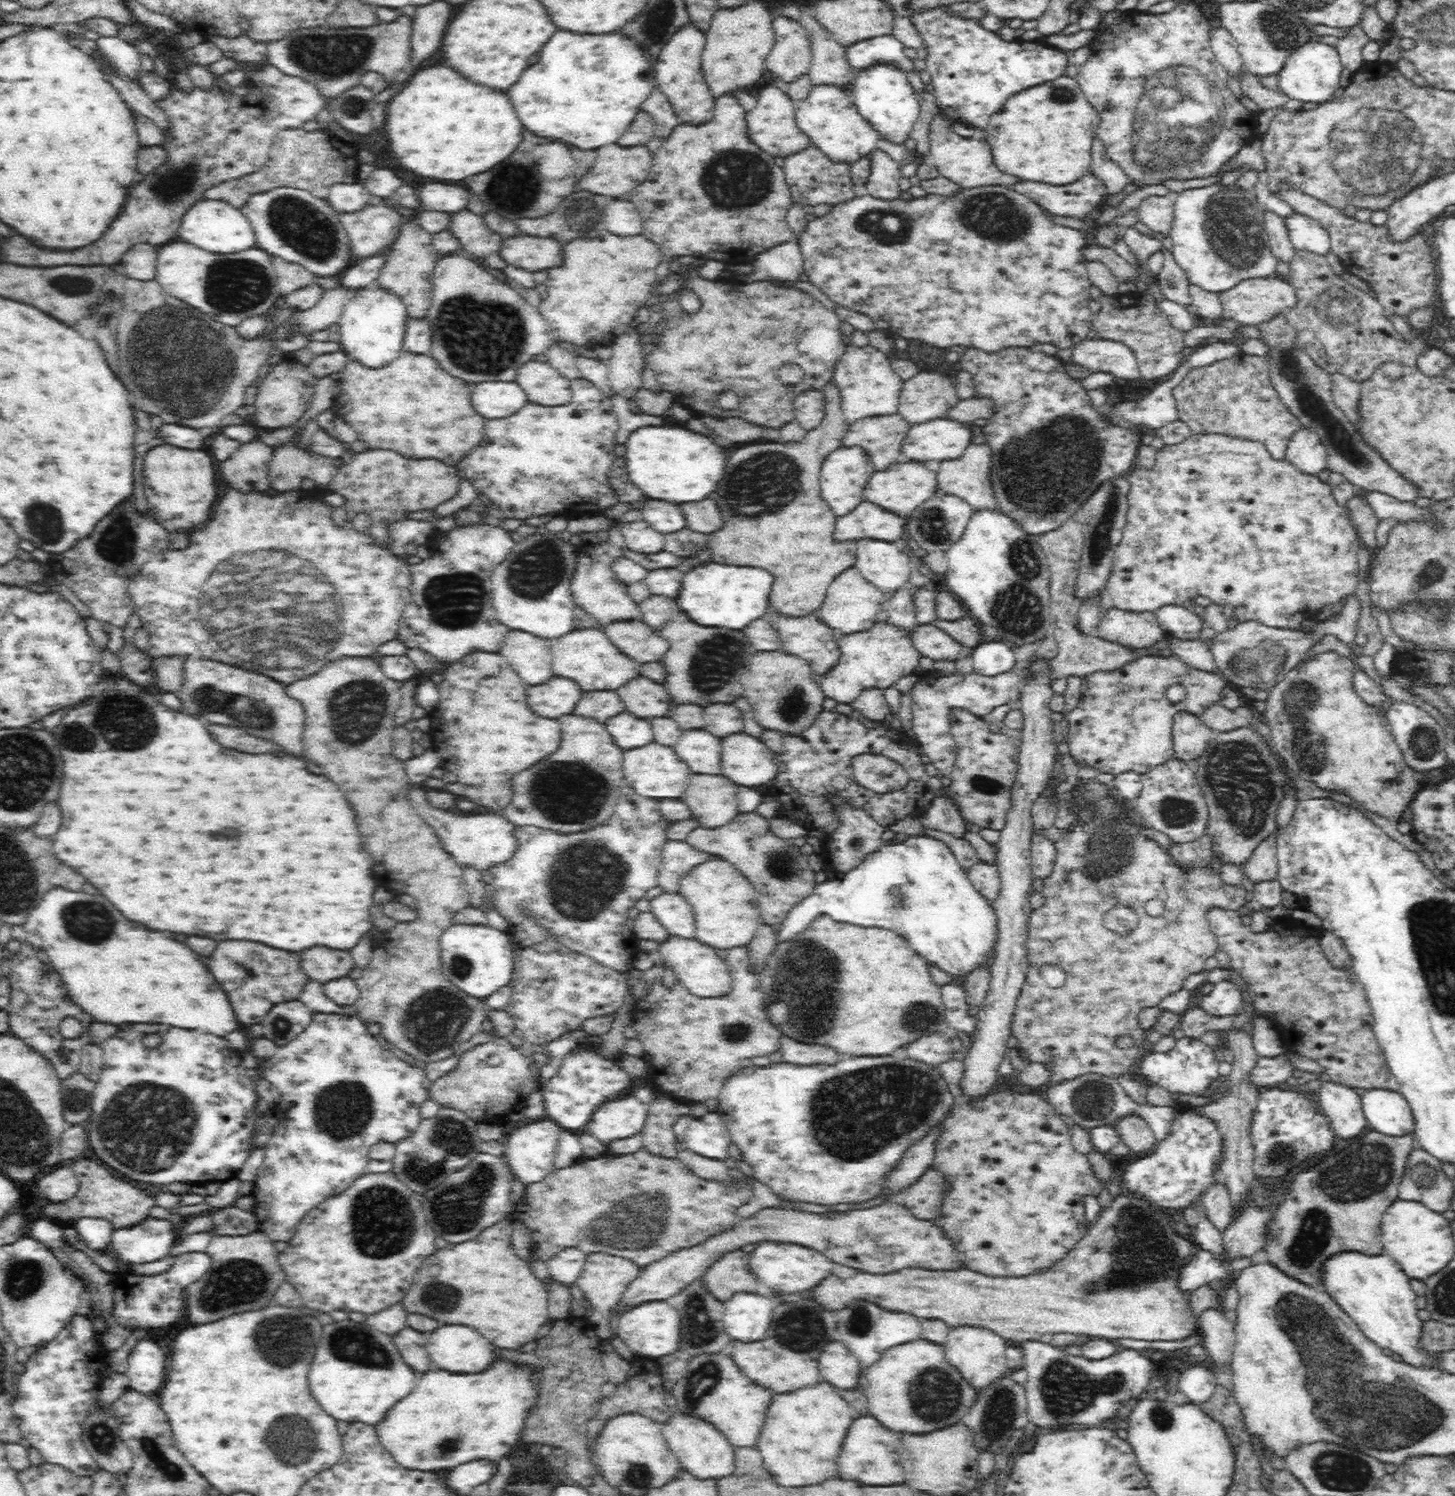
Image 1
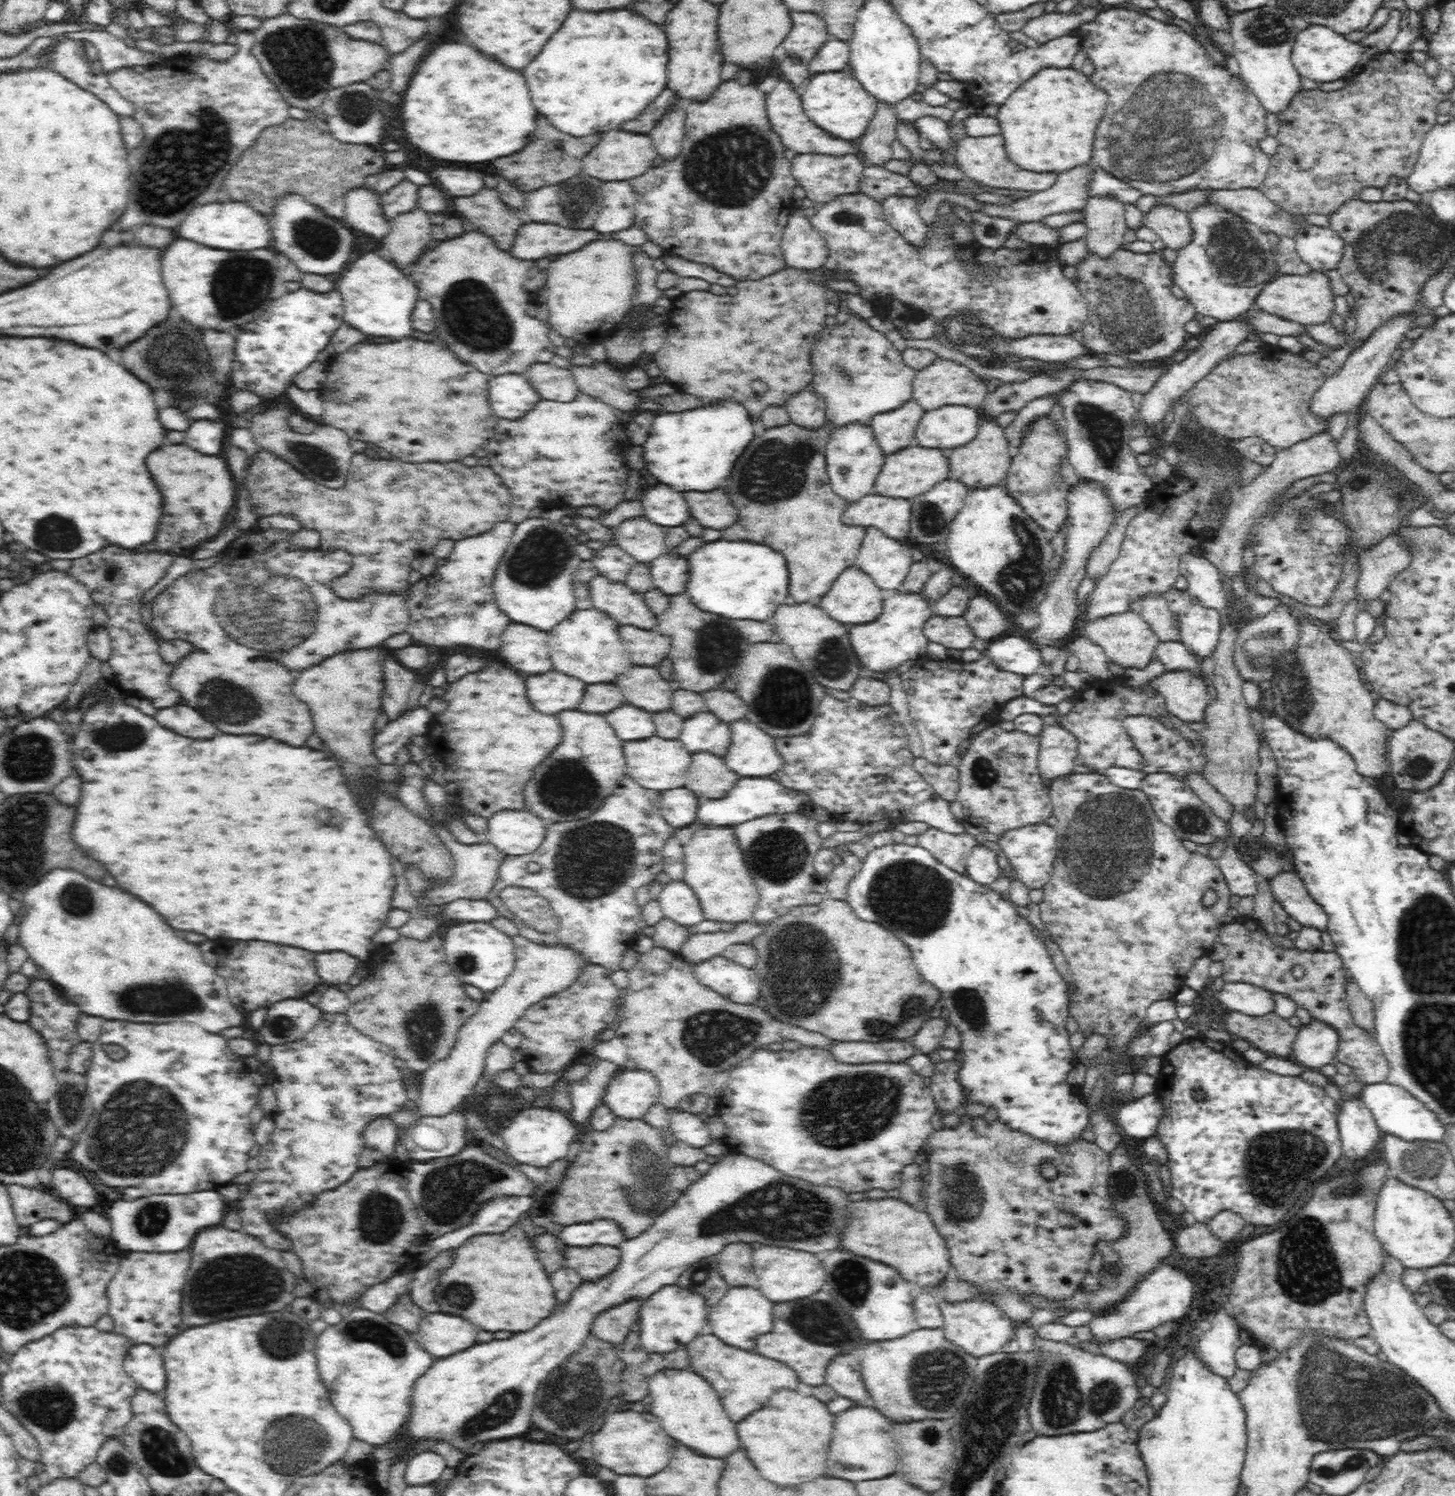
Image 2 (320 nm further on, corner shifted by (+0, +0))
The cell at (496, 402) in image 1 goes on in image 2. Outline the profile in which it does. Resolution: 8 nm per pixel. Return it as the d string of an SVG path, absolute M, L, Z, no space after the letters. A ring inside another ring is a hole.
M523 374L490 377L487 383L488 404L500 419L520 418L540 399Z

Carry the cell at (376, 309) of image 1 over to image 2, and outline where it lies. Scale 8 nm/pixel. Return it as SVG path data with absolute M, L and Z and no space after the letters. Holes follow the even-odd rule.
M364 254L344 270L338 284L344 299L344 323L364 336L384 338L386 342L400 342L404 338L418 338L412 312L418 301L414 283L381 254Z

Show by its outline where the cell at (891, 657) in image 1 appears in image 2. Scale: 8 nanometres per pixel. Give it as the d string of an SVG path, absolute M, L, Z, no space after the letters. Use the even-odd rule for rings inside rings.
M897 594L883 600L883 612L877 620L864 625L849 626L848 639L858 668L888 673L895 671L904 662L918 663L918 659L926 654L929 644L922 633L922 628L930 618L933 618L931 606L920 598L920 595Z

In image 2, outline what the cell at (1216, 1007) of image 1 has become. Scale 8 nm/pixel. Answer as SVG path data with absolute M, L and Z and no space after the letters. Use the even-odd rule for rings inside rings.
M1225 982L1218 1000L1228 1010L1248 1016L1262 1016L1274 1010L1272 993L1245 982Z

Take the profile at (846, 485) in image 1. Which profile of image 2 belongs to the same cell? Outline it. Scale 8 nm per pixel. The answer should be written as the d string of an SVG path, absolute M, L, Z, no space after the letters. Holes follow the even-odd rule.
M843 426L834 430L826 448L826 472L834 492L846 502L858 502L862 496L873 492L876 477L884 464L884 453L878 446L871 428Z

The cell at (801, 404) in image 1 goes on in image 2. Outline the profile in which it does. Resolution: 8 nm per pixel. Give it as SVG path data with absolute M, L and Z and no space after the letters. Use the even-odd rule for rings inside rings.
M812 391L797 392L784 407L795 425L818 428L827 421L825 402Z

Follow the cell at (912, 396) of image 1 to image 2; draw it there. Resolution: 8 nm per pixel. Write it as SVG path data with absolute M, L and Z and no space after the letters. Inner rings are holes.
M938 358L930 366L915 371L911 400L918 403L919 408L924 409L924 412L938 410L943 406L969 406L976 409L986 393L984 379L967 366Z

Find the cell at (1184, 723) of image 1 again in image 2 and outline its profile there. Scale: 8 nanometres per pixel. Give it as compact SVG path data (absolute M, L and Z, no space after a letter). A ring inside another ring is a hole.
M1164 673L1162 676L1156 677L1152 680L1151 685L1157 687L1164 695L1169 706L1169 711L1178 720L1184 724L1196 724L1196 722L1203 722L1205 717L1206 706L1210 703L1208 696L1208 688L1206 683L1200 677L1194 677L1192 673Z

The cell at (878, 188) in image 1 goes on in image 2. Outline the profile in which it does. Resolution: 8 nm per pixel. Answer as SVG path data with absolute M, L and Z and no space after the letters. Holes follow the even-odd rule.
M886 194L881 200L887 221L910 243L922 243L927 234L927 226L918 215L918 203L909 196Z

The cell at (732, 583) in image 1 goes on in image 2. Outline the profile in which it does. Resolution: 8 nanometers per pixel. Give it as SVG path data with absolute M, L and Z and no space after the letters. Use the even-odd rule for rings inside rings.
M708 542L687 556L690 566L686 595L701 612L724 619L766 620L787 600L786 560L762 544L750 542Z

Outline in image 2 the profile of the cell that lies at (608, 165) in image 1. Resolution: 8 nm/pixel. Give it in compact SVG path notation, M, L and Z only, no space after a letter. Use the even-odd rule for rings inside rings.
M612 130L610 134L602 134L598 144L586 154L586 158L582 160L582 174L602 182L630 181L645 174L659 162L659 155L648 135L626 134Z

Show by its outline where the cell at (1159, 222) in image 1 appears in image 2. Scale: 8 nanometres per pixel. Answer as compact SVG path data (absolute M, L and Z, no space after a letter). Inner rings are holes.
M1153 206L1145 214L1145 226L1152 229L1161 239L1162 247L1176 251L1186 246L1191 238L1188 213L1176 210L1171 206Z

